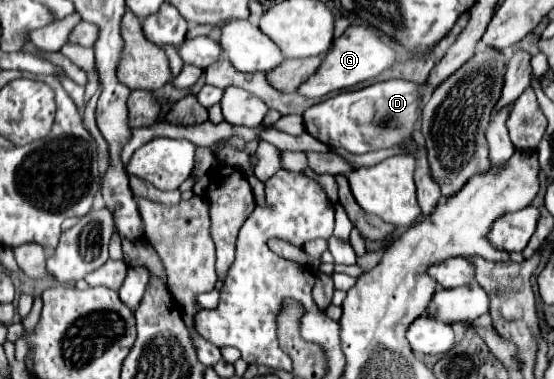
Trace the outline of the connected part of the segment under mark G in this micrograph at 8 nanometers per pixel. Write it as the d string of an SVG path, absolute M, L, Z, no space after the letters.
M351 25L341 37L333 41L329 53L325 55L325 61L321 61L321 69L317 69L317 73L313 73L309 81L303 81L297 93L307 99L319 99L319 97L329 95L331 91L349 89L349 87L355 87L357 83L377 77L381 71L389 69L393 61L395 61L393 49L389 49L389 45L377 39L375 29L365 27L365 25Z

